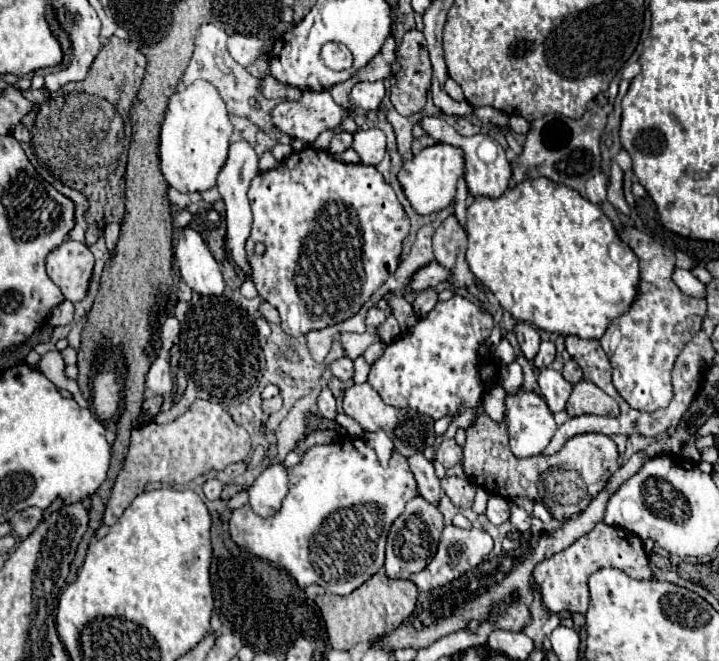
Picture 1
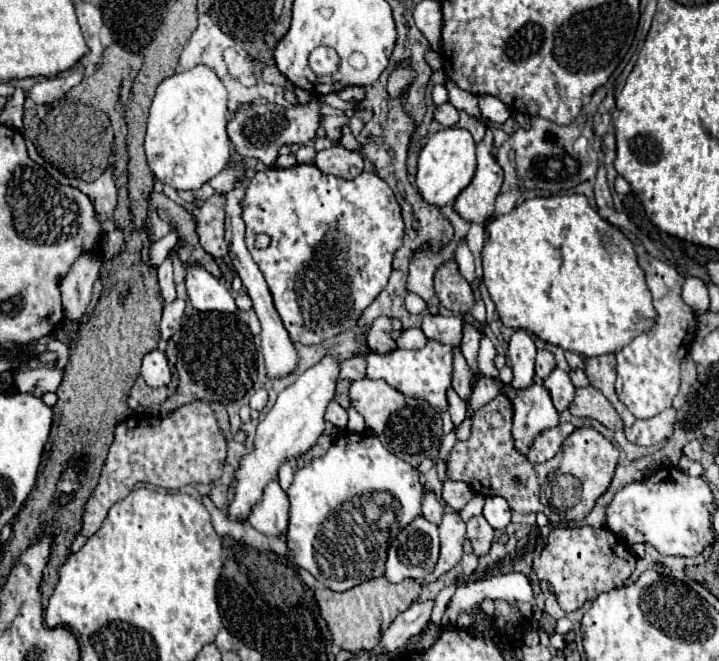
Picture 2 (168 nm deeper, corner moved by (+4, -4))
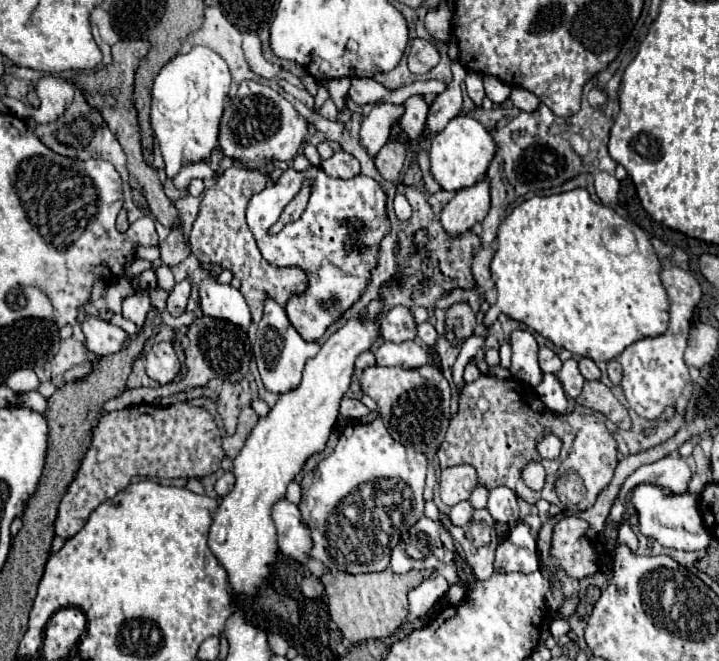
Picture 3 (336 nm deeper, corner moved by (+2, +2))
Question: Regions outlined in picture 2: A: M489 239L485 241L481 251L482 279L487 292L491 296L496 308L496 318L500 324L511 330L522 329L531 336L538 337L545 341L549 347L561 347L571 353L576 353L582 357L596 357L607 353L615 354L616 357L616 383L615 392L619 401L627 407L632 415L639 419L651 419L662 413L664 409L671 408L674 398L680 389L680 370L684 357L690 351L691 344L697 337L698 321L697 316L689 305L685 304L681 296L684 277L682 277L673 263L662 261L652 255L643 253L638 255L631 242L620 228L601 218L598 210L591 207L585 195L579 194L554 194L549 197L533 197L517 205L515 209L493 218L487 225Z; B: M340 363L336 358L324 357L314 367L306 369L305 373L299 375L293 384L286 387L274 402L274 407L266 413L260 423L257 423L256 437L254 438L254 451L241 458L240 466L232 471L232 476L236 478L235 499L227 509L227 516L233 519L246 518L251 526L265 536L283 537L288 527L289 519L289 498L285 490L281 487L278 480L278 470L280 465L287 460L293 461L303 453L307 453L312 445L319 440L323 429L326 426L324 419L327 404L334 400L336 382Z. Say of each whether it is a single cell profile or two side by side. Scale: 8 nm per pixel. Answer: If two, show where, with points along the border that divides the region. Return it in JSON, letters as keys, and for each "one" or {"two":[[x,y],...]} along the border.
{"A":{"two":[[637,256],[636,260],[651,295],[656,318],[649,329],[640,332],[613,353]]},"B":{"two":[[277,479],[273,478],[264,487],[261,497],[250,509],[247,518]]}}

